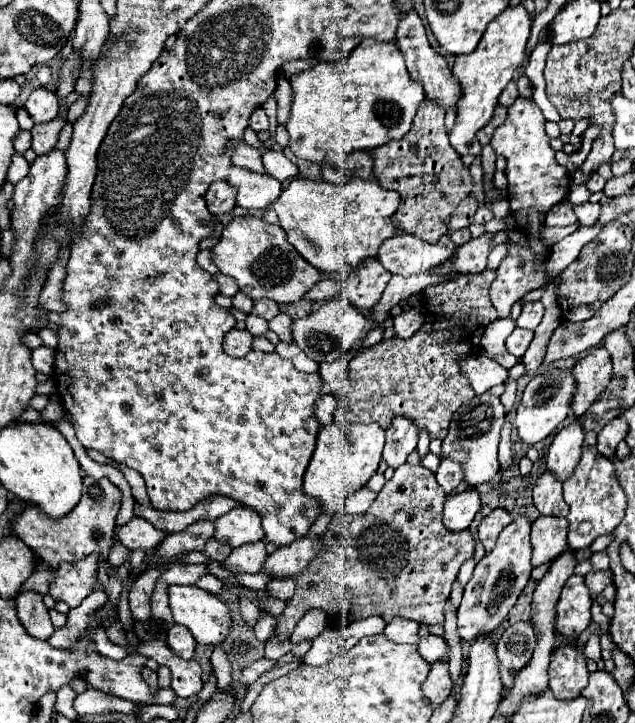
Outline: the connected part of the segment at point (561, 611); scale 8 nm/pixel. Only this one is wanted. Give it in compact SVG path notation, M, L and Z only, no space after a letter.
M570 576L556 604L556 630L570 640L576 640L590 626L590 596L582 576Z

